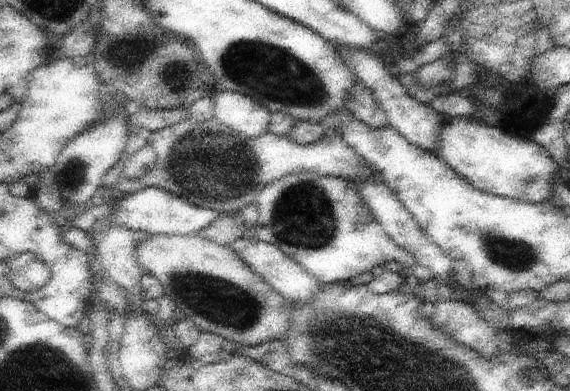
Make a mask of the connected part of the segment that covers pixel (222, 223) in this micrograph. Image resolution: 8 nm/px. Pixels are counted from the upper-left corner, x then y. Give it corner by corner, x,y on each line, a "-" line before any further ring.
241,213
222,215
214,224
201,231
201,235
208,240
228,246
251,234
245,227
245,220

